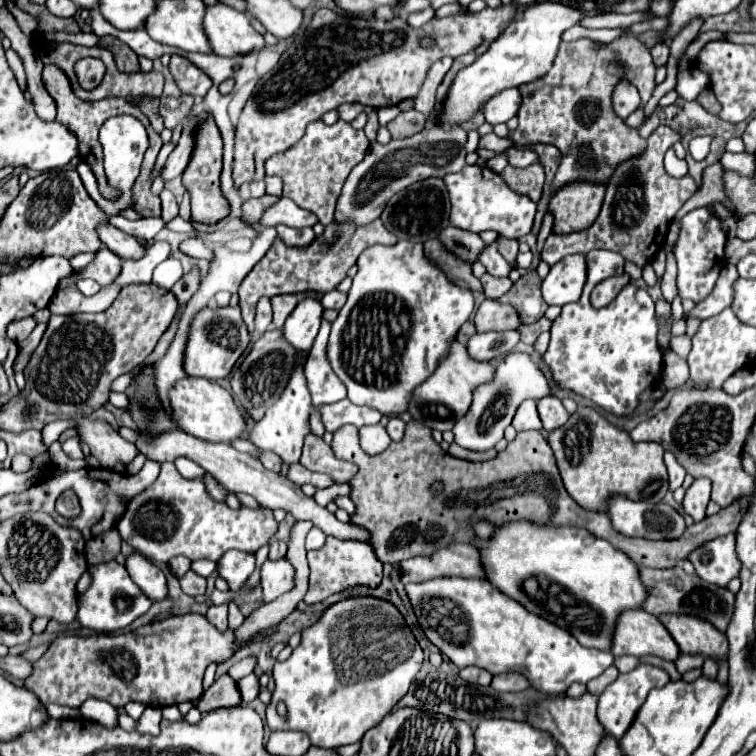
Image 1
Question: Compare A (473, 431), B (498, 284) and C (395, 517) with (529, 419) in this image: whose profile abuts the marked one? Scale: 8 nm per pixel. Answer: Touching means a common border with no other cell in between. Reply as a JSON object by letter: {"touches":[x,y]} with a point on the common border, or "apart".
{"A":{"touches":[518,405]},"B":"apart","C":{"touches":[529,429]}}

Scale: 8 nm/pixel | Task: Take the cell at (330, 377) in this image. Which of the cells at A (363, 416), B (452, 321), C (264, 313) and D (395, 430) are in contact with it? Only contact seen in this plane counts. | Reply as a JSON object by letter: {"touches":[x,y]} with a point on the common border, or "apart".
{"A":{"touches":[333,402]},"B":{"touches":[331,364]},"C":"apart","D":"apart"}

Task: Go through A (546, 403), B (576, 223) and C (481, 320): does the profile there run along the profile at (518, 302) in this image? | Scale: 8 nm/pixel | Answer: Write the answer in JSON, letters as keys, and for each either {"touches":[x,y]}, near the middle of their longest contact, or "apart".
{"A":"apart","B":"apart","C":{"touches":[511,307]}}

